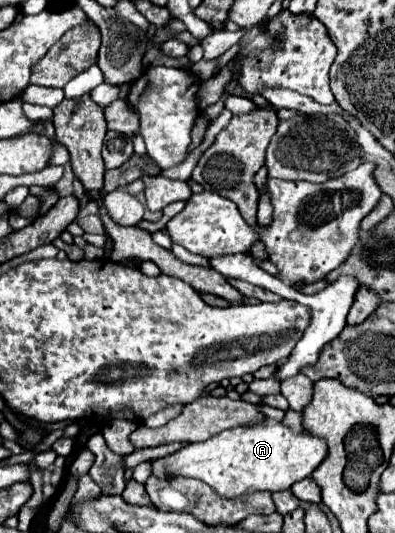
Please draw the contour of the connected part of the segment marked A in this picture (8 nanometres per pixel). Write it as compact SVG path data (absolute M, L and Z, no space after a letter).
M281 423L259 427L235 427L209 437L203 443L189 443L179 451L153 459L151 475L169 481L173 477L193 477L207 483L225 499L257 491L285 491L293 483L307 479L327 455L327 443L309 433L293 433Z

